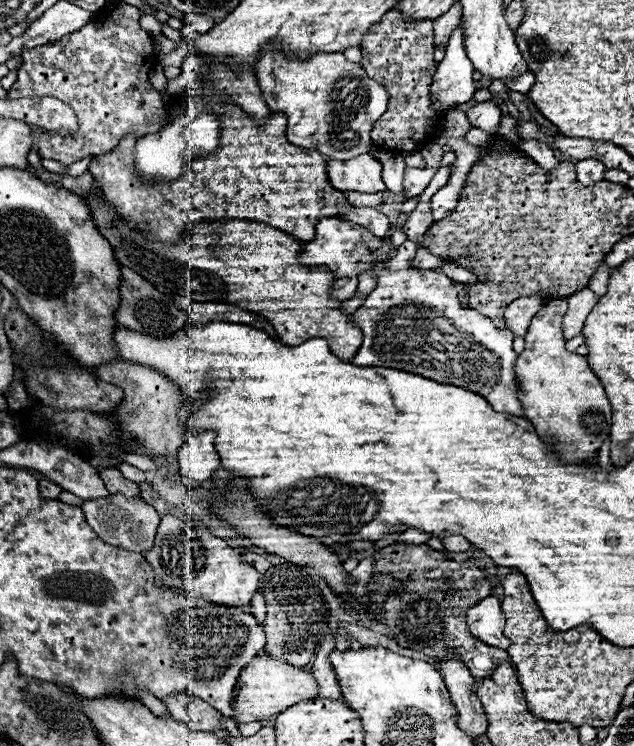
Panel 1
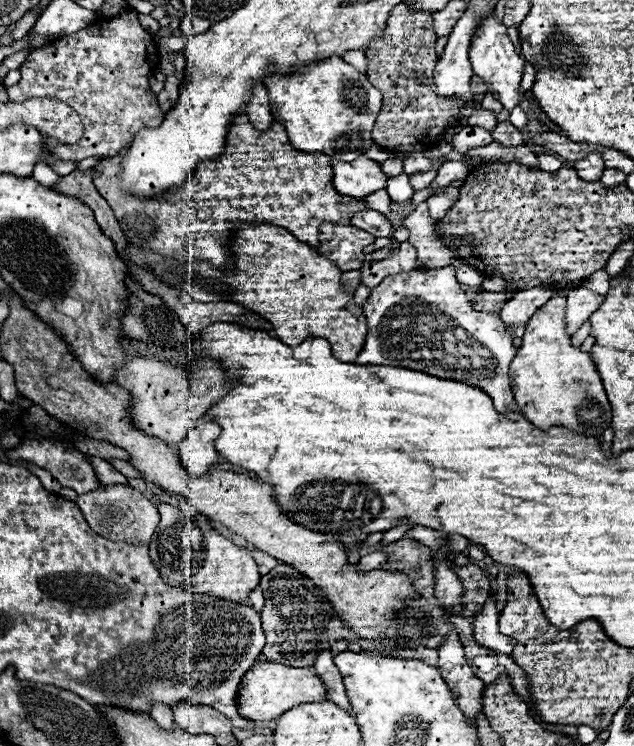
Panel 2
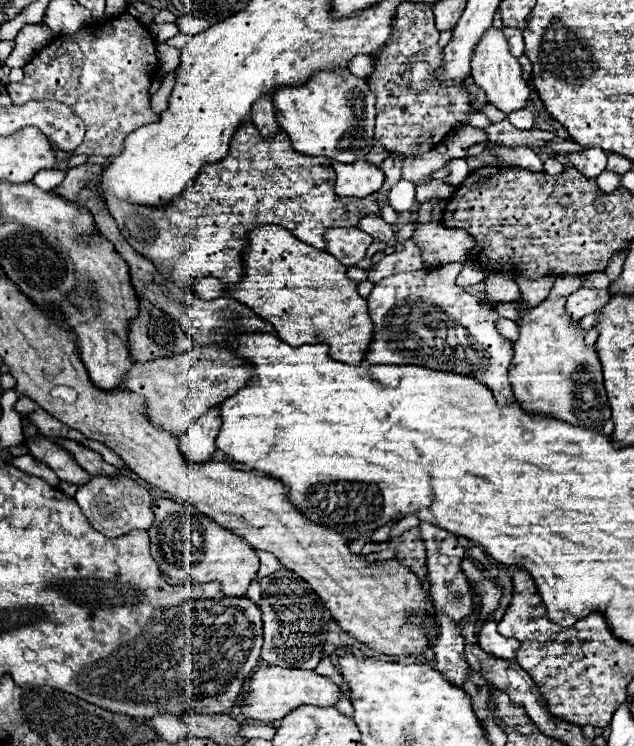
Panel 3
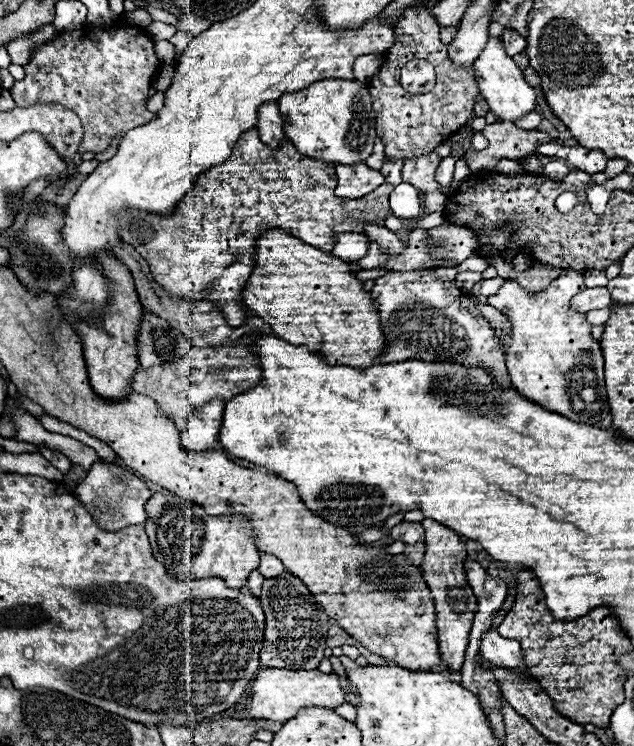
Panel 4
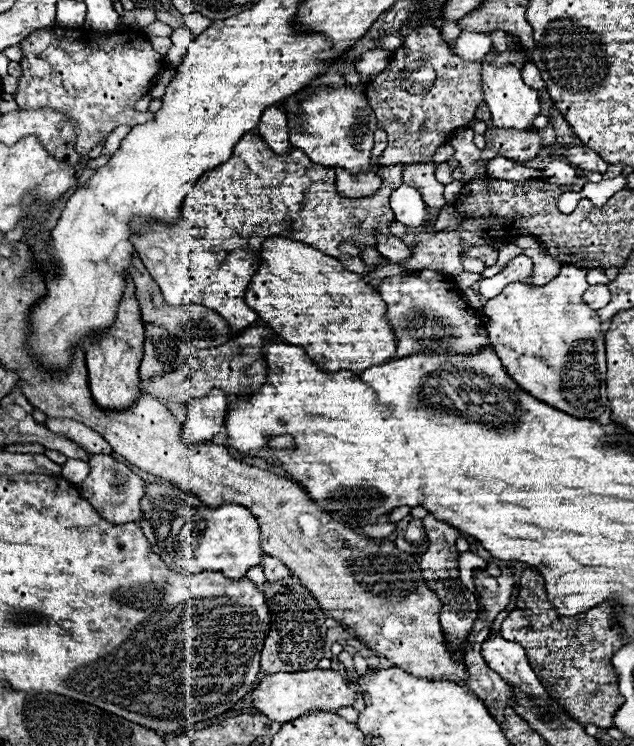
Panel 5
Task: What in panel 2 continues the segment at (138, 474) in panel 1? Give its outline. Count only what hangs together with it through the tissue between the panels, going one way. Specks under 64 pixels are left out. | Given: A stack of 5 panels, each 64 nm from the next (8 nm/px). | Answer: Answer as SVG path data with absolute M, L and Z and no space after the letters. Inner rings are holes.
M112 458L110 464L116 466L116 468L126 476L126 478L142 478L142 474L140 474L134 466L130 466L128 462L124 462L124 460L116 460L116 458Z

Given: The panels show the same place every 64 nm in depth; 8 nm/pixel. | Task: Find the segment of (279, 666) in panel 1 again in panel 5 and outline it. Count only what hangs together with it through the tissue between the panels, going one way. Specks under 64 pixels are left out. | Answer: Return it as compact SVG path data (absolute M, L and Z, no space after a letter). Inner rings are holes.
M310 670L310 672L274 672L264 674L256 688L252 690L252 706L258 714L268 716L274 722L290 722L310 710L326 710L336 712L342 706L352 706L356 700L356 692L344 680L344 676L336 670Z

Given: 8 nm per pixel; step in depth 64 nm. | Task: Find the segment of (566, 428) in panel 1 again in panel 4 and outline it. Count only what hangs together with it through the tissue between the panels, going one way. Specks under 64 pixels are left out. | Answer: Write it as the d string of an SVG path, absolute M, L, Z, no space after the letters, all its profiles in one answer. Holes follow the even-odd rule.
M562 270L562 274L536 296L528 294L516 281L507 280L496 294L488 297L488 304L512 322L512 334L498 334L498 338L506 348L508 374L520 396L568 420L598 426L610 412L604 388L604 358L600 342L590 336L586 316L570 310L570 298L584 288L584 274Z

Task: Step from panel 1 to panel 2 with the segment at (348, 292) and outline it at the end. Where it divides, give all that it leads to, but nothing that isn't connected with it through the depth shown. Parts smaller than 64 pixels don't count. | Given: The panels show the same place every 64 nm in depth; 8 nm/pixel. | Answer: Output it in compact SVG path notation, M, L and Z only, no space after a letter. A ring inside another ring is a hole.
M360 270L344 272L344 274L342 274L342 284L344 284L344 290L346 290L346 292L354 292L354 290L360 286Z

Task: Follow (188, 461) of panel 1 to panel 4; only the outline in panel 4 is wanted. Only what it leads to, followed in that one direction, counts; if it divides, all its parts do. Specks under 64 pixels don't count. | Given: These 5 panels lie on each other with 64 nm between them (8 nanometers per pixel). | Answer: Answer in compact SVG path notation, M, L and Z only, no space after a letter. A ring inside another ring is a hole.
M212 400L198 408L188 426L180 433L180 444L186 448L186 452L206 452L216 448L218 430L222 426L222 412L222 400Z

